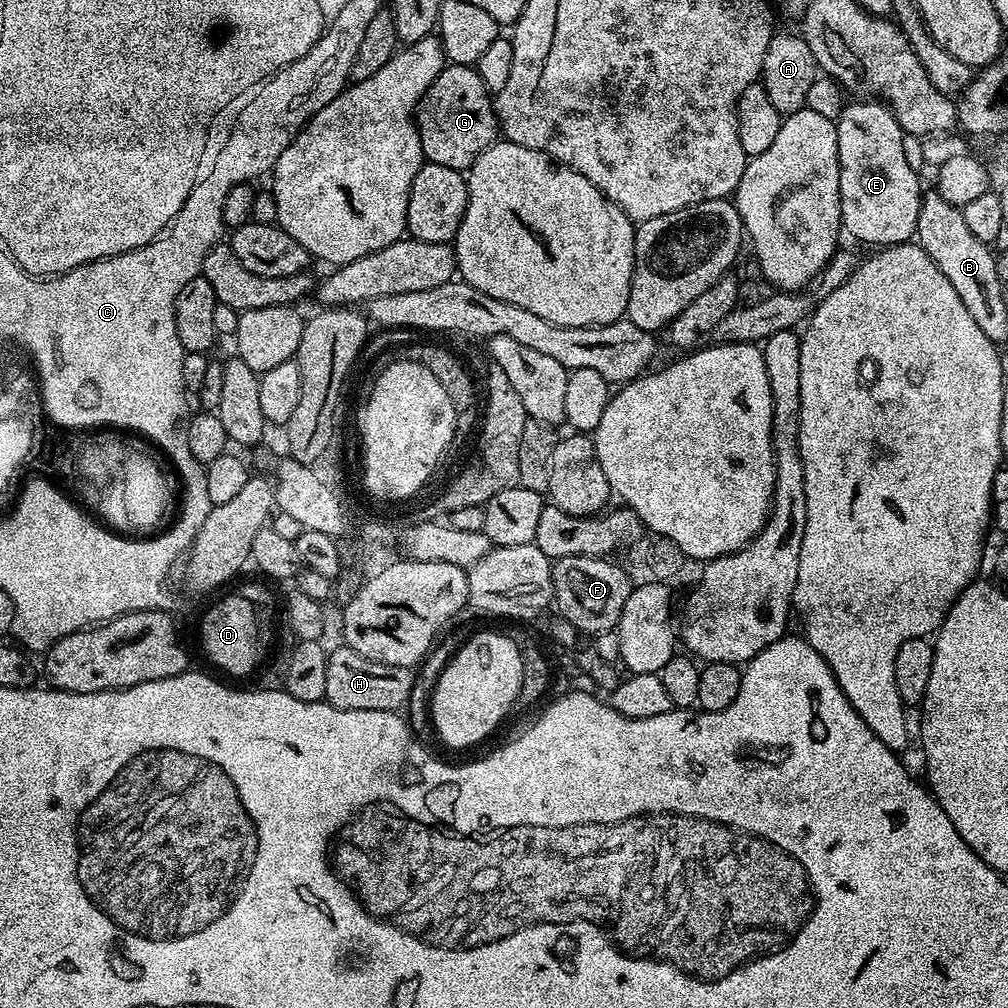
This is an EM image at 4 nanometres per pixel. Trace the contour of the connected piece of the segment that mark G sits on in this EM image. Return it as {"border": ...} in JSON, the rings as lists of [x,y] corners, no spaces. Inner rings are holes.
{"border":[[[449,63],[434,82],[426,90],[426,94],[420,99],[416,106],[416,132],[420,135],[422,150],[427,163],[438,166],[450,166],[461,170],[471,169],[472,163],[478,159],[490,145],[498,140],[498,121],[496,119],[496,105],[493,93],[476,72],[475,67],[470,64]]]}

